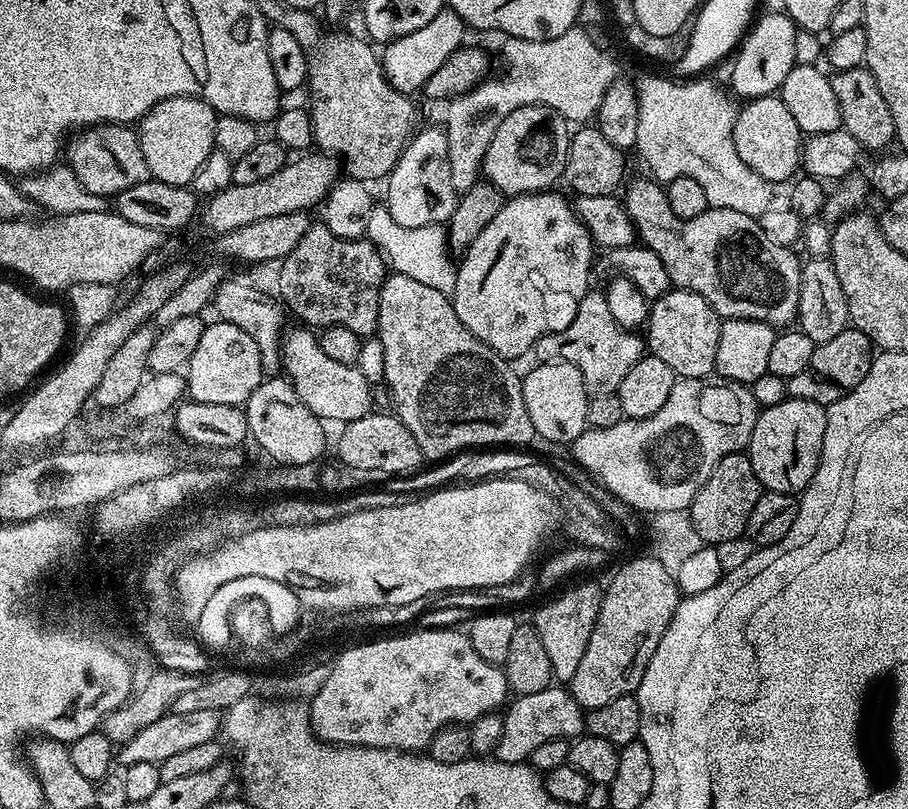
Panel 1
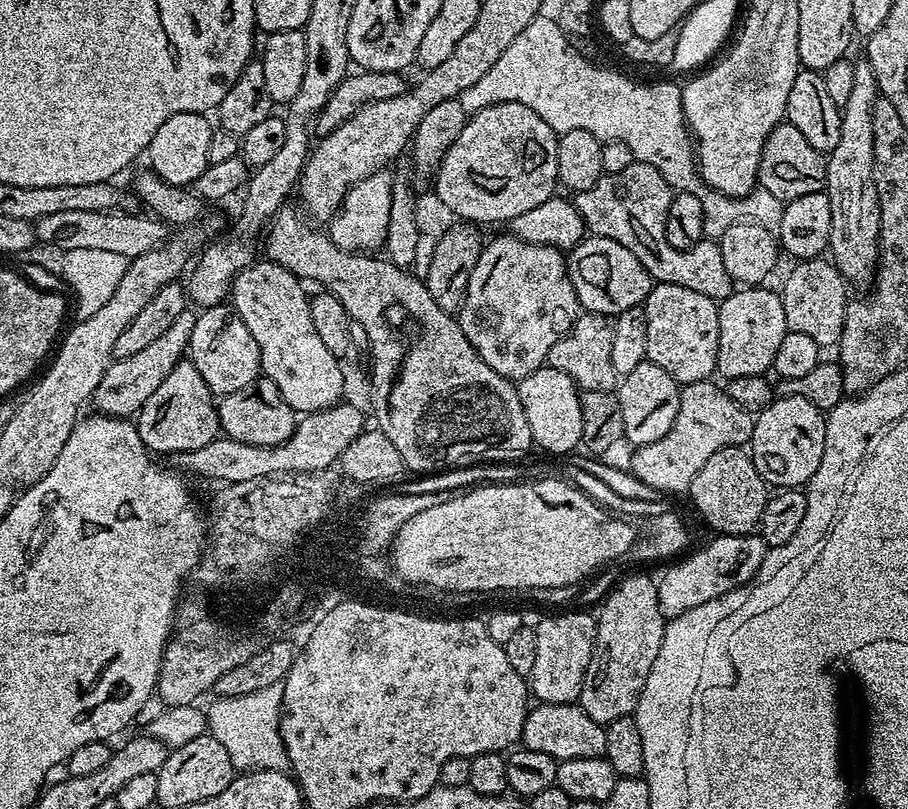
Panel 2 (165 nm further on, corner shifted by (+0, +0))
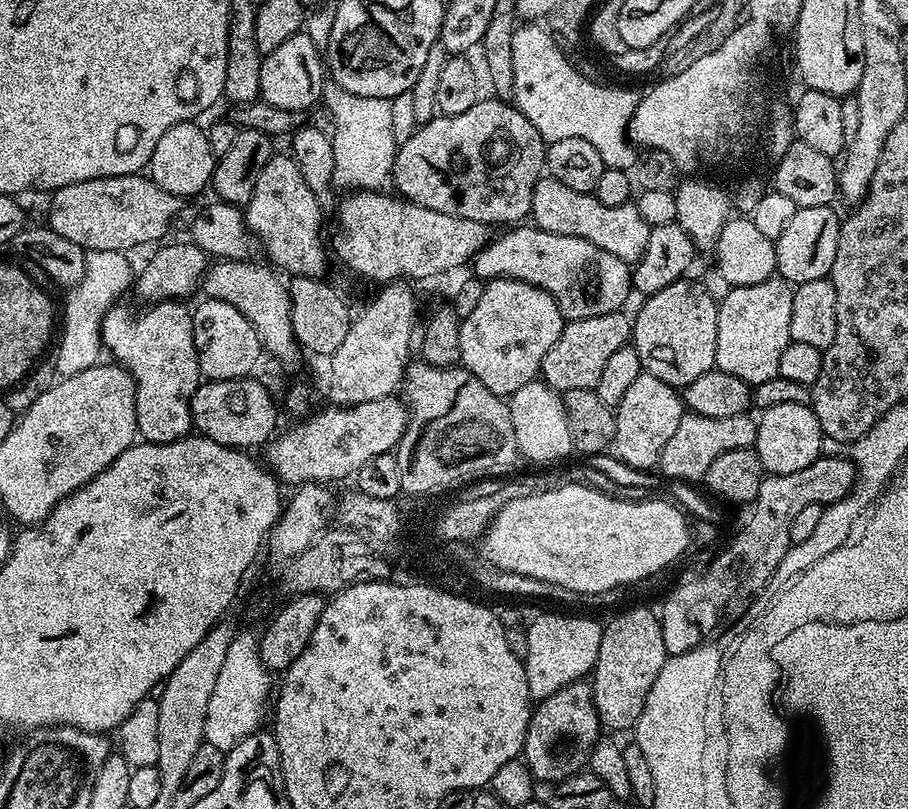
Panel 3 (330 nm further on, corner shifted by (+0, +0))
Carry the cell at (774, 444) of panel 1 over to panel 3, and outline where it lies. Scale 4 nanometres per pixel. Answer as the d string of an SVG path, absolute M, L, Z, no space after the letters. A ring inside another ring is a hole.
M785 402L782 406L770 406L759 413L756 425L756 443L754 445L758 458L762 462L765 473L777 476L778 474L794 474L810 466L822 455L826 437L820 431L818 418L807 404Z

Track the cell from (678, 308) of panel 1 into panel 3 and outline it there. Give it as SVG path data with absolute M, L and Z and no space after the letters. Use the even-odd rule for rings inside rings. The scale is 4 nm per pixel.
M692 279L675 280L647 297L632 320L630 344L638 354L641 369L677 390L716 368L718 300Z

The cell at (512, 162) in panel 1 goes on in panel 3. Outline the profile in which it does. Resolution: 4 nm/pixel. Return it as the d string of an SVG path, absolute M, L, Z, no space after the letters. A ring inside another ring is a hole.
M481 98L463 114L441 116L439 114L419 125L413 136L403 137L396 149L396 161L392 167L395 191L403 199L438 210L438 214L454 214L454 218L470 218L489 226L516 226L532 210L534 186L546 168L546 142L538 130L534 130L530 118L522 114L515 103L499 98Z

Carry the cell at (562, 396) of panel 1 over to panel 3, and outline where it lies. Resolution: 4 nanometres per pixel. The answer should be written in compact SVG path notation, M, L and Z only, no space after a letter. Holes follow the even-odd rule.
M537 378L522 386L522 390L518 390L508 400L508 409L510 422L514 422L516 451L523 459L525 456L526 459L540 464L536 466L552 466L557 462L567 461L564 459L570 454L573 455L570 422L566 418L564 397L544 383L543 379Z

